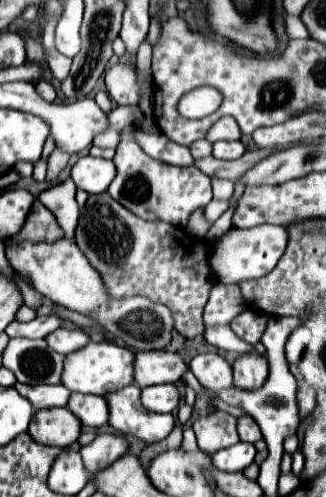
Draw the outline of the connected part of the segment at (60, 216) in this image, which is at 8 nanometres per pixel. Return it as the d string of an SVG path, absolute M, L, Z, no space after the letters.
M67 178L65 182L55 184L49 190L43 190L37 198L55 214L59 226L63 228L67 238L75 236L75 226L79 220L79 206L75 200L75 184L71 178Z

